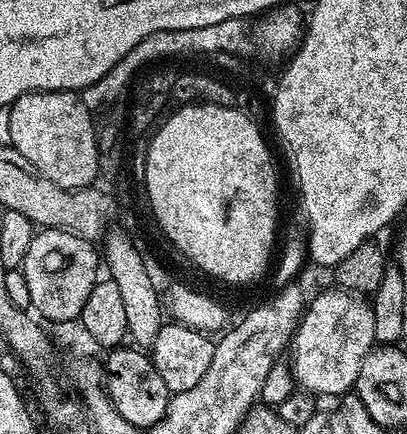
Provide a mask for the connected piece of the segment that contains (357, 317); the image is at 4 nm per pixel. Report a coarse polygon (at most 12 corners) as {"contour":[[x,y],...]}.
{"contour":[[311,296],[290,342],[295,386],[343,396],[372,352],[374,313]]}

